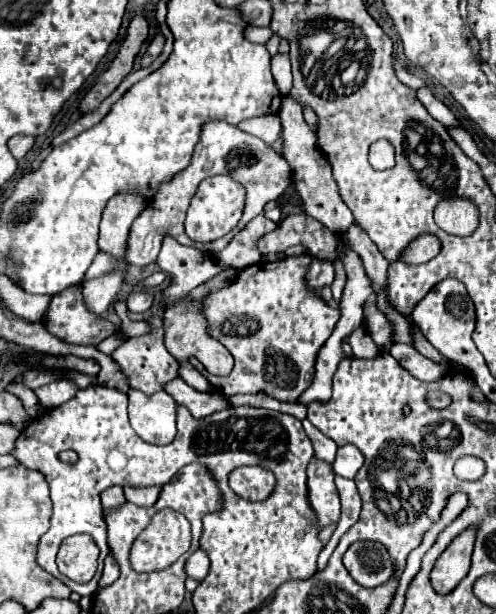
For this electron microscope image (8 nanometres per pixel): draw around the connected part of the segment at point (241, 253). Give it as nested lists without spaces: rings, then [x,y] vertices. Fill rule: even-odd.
[[[255,216],[231,242],[229,246],[219,252],[215,258],[217,262],[223,262],[227,266],[235,266],[235,268],[247,268],[247,266],[253,266],[261,260],[261,254],[257,252],[257,240],[275,230],[277,224],[271,222],[269,218],[265,216]]]

